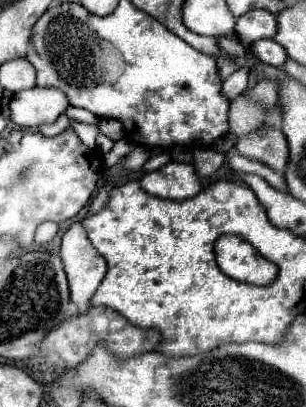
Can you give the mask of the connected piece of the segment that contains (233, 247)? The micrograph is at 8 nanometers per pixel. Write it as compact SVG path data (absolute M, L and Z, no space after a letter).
M223 235L214 248L220 269L232 279L266 287L278 275L278 267L274 267L274 263L262 259L262 255L258 255L250 243L236 235Z

